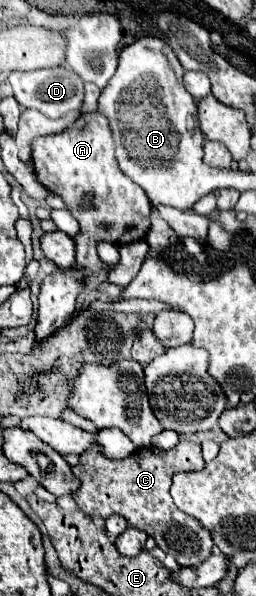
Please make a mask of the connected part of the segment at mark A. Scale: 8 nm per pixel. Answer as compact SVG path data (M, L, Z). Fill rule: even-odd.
M101 112L81 114L71 128L65 128L61 134L39 136L31 144L33 152L33 166L39 182L51 190L53 194L61 196L69 212L79 220L81 234L75 236L77 242L77 268L85 272L97 272L103 262L93 258L93 246L97 240L107 240L113 244L129 244L141 240L149 230L149 216L151 204L147 194L131 182L117 166L115 160L115 144L109 130L109 120ZM87 192L95 194L95 208L89 212L79 210L79 198Z

